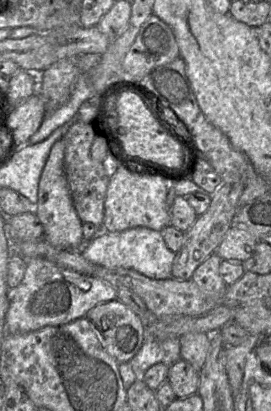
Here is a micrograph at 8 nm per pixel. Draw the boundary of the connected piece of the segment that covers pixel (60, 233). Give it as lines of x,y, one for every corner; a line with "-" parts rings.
60,139
53,145
42,169
38,182
37,203
34,212
28,213
34,214
38,218
44,230
45,241
56,249
75,248
82,242
82,222
79,220
76,214
70,197
67,181
63,171
63,156
64,142

